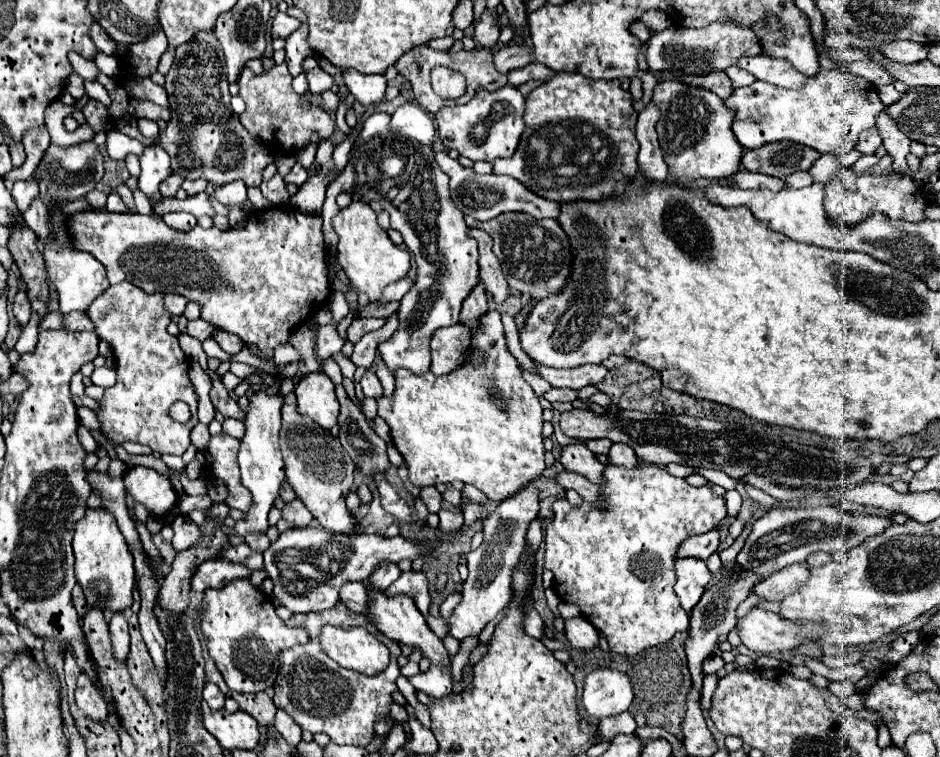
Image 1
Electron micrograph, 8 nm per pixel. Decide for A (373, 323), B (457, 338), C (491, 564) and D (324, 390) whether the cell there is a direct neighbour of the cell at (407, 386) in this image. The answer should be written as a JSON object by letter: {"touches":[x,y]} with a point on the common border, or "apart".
{"A":"apart","B":{"touches":[460,366]},"C":{"touches":[513,494]},"D":"apart"}

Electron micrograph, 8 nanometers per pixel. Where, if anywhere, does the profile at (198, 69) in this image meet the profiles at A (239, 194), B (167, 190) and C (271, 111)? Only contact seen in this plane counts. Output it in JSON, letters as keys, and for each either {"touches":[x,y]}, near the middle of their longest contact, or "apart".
{"A":{"touches":[243,182]},"B":{"touches":[180,175]},"C":{"touches":[254,135]}}

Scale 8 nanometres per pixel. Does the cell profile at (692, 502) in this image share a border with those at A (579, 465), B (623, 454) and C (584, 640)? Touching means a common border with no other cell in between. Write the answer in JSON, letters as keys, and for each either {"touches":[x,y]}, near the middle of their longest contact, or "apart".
{"A":{"touches":[604,475]},"B":{"touches":[624,466]},"C":{"touches":[590,623]}}

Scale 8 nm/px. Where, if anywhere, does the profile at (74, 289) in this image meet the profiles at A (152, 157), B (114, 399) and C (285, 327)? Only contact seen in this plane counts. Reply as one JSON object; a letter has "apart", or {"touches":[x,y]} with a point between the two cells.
{"A":"apart","B":{"touches":[96,298]},"C":{"touches":[96,259]}}

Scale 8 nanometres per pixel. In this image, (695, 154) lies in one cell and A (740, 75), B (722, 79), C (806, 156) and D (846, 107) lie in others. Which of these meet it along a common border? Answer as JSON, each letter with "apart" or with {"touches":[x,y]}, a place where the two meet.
{"A":"apart","B":{"touches":[703,88]},"C":{"touches":[740,158]},"D":{"touches":[731,124]}}

